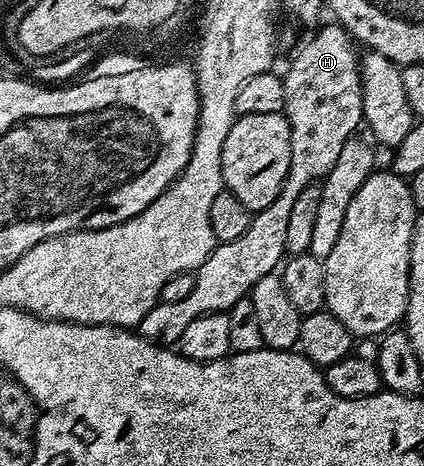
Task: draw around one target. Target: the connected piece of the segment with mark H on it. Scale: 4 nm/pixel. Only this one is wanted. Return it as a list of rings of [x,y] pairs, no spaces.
[[[329,21],[326,27],[320,27],[283,71],[283,114],[291,129],[291,165],[283,189],[279,189],[279,197],[275,197],[267,209],[254,214],[251,225],[247,225],[247,233],[243,233],[239,241],[214,246],[207,261],[197,267],[195,289],[191,289],[183,301],[158,301],[147,312],[139,324],[139,334],[149,343],[175,345],[195,317],[216,311],[228,313],[231,305],[246,298],[262,277],[274,274],[282,266],[295,201],[307,185],[324,180],[325,175],[331,173],[335,161],[339,161],[339,153],[343,153],[343,145],[358,134],[357,126],[362,126],[365,118],[358,48],[353,36],[340,23]]]

